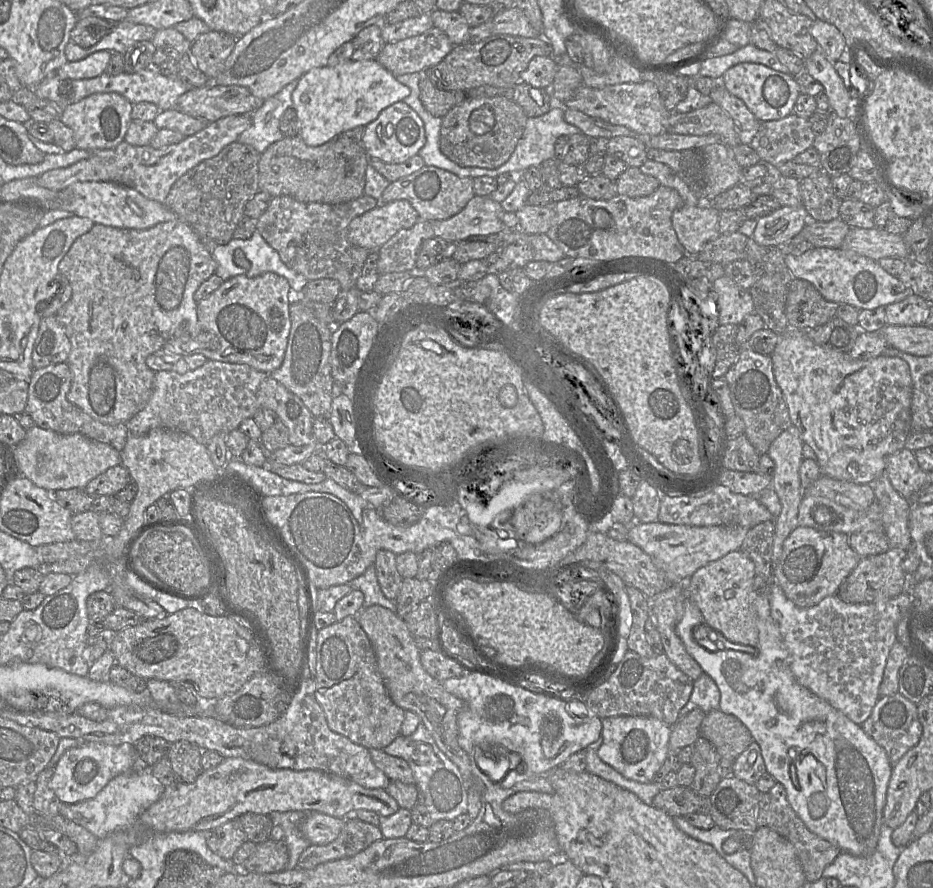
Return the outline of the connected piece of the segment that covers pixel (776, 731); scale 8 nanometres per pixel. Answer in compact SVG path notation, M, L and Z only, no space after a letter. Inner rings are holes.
M753 593L753 616L758 631L755 654L735 650L710 652L696 642L693 638L693 629L702 625L704 619L697 605L688 598L685 601L683 616L676 626L676 633L687 653L717 684L721 693L719 709L726 714L735 715L749 729L754 741L761 748L767 772L785 787L790 805L807 828L838 847L841 852L854 856L868 856L877 847L883 825L883 810L892 773L892 765L887 753L865 733L861 725L854 723L827 701L798 683L790 669L791 655L778 625L771 617L768 595L755 596ZM792 759L796 767L799 788L794 786L790 775ZM818 762L826 770L825 781L822 781L817 774ZM817 792L825 792L829 799L829 807L820 818L814 818L809 811L810 798Z

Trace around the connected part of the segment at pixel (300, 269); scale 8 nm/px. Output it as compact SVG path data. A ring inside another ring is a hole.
M365 194L340 204L300 202L291 196L275 196L256 220L256 230L278 252L288 268L302 274L309 281L335 279L342 290L349 290L355 287L370 252L351 244L348 240L349 224L355 217L378 204L378 200Z

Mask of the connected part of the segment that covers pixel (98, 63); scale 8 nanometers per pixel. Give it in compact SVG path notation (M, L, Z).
M100 50L82 60L75 62L67 61L55 74L65 79L87 79L97 77L104 73L111 59L111 55L112 52L110 51Z

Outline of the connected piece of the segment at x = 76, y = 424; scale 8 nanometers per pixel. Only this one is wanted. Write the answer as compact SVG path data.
M66 362L34 369L29 380L25 412L32 417L35 424L40 428L53 430L60 434L80 433L96 441L108 444L121 452L129 436L126 424L103 424L70 403L67 394L71 387L71 380L72 374Z

